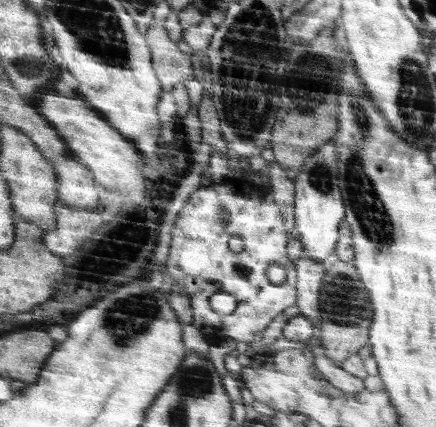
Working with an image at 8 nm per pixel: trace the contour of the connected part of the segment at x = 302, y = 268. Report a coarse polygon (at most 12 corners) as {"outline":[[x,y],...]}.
{"outline":[[309,254],[297,260],[297,306],[319,325],[326,276]]}

